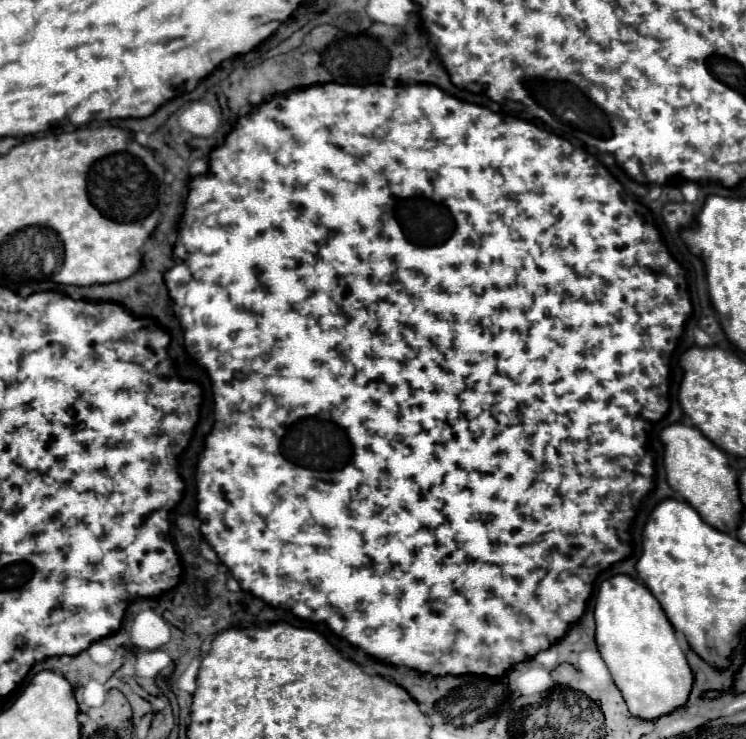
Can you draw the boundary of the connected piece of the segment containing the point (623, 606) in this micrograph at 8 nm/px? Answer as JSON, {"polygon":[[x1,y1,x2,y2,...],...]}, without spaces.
{"polygon":[[627,575,603,581,595,601,595,623,597,649,633,717,655,721,687,705,693,689,691,667,663,607,643,583]]}

